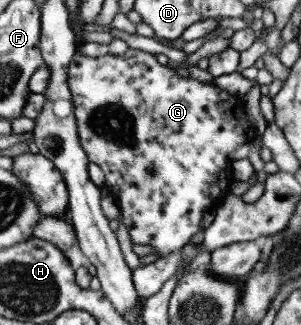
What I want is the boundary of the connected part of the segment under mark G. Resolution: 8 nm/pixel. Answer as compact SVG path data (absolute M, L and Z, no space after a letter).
M78 48L73 54L67 68L67 85L71 94L73 113L76 121L76 130L83 151L86 153L88 161L98 165L105 175L103 187L106 188L108 195L116 200L119 206L123 225L125 225L130 241L139 245L150 245L154 247L157 257L161 257L175 250L181 250L189 242L195 233L201 233L201 218L204 211L220 203L225 196L230 193L229 188L235 181L230 167L230 153L236 147L243 145L251 139L253 129L249 121L243 114L243 100L237 94L230 94L225 90L219 89L213 83L205 84L195 80L190 76L183 78L175 74L167 65L161 65L155 60L155 56L138 51L137 49L127 49L122 55L105 54L99 57L87 57Z

